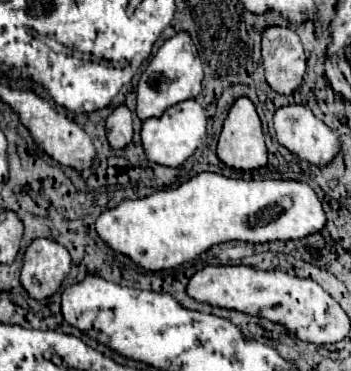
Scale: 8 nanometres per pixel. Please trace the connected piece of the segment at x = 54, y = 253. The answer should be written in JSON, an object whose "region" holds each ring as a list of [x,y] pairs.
{"region":[[[34,239],[24,253],[22,287],[32,299],[48,299],[70,271],[70,253],[50,239]]]}

